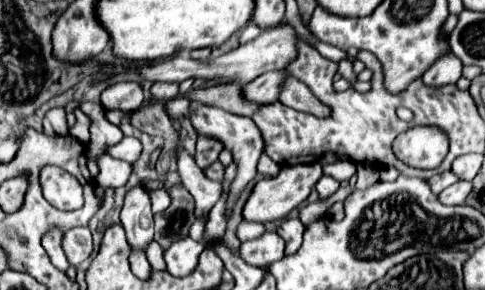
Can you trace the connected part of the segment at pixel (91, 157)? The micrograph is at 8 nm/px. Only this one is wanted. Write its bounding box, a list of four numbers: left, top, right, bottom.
[80,102,122,179]

